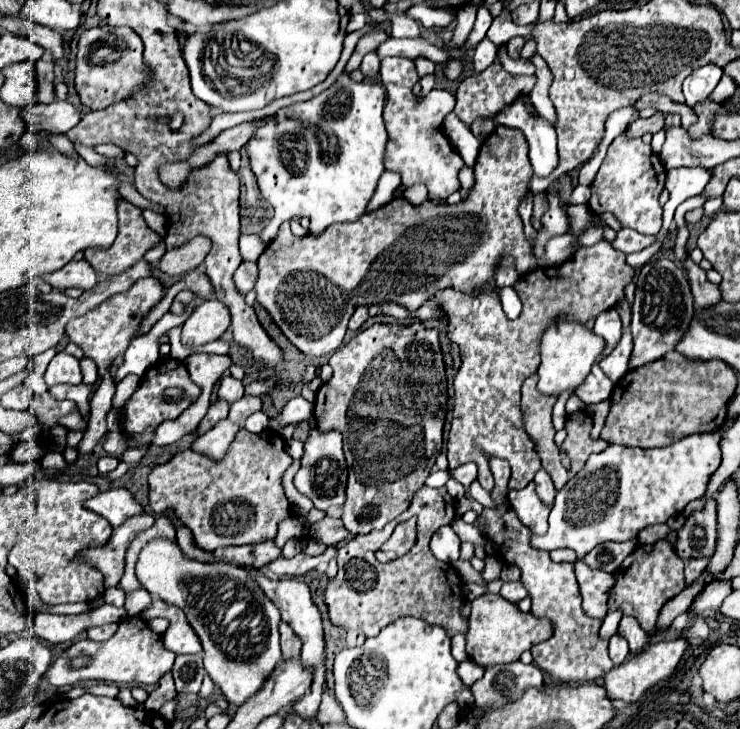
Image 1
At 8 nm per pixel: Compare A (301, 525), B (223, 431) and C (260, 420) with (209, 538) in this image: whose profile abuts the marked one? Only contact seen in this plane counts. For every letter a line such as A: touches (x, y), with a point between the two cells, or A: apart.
A: touches (279, 524)
B: touches (210, 457)
C: touches (254, 432)

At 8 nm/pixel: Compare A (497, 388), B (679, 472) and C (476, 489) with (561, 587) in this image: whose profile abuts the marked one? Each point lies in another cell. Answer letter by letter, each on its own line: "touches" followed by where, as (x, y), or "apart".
A: touches (492, 473)
B: touches (536, 547)
C: touches (493, 501)

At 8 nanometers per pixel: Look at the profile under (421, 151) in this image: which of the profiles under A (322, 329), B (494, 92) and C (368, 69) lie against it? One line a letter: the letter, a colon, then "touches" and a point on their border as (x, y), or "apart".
A: touches (436, 200)
B: touches (454, 102)
C: touches (379, 67)

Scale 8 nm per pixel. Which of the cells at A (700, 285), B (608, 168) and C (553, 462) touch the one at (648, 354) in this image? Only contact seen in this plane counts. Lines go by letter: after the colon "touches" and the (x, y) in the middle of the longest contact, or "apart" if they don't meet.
A: touches (689, 285)
B: apart
C: apart

